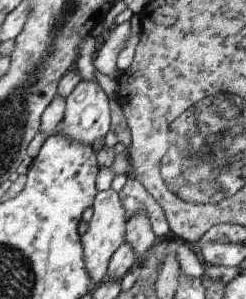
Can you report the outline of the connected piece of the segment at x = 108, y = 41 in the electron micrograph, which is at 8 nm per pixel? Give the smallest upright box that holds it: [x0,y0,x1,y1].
[94,20,131,79]

